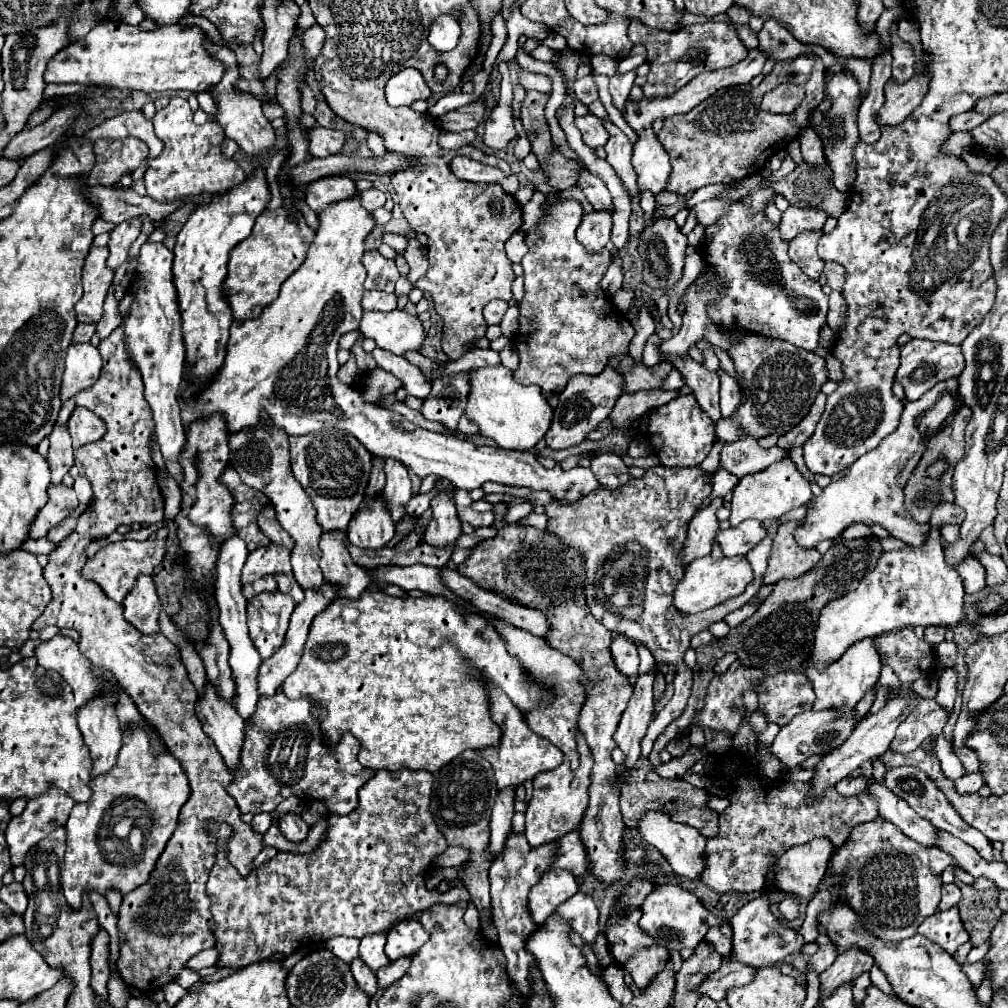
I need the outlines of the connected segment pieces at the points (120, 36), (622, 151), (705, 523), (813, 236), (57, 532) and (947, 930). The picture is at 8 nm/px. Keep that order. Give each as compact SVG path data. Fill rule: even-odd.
M102 21L84 39L70 43L48 63L46 83L82 83L90 87L114 87L126 91L160 93L186 89L192 93L206 91L218 83L224 67L214 61L202 47L204 31L200 27L168 25L164 29L142 31L120 21Z
M602 119L602 125L606 127L606 131L608 131L608 135L610 135L608 143L604 145L604 149L606 149L606 153L608 153L608 155L606 155L606 161L616 169L618 177L622 179L622 183L624 183L624 187L628 189L630 195L640 193L640 191L636 189L636 171L632 169L632 163L630 163L632 145L630 145L628 137L626 137L612 121L608 121L608 119Z
M716 497L710 501L710 505L706 505L704 509L696 511L696 515L690 521L690 529L688 529L688 541L686 541L686 549L682 555L682 561L692 561L704 555L710 555L710 547L712 541L718 533L718 519L716 519L716 511L718 507L722 507L724 499Z
M808 231L802 233L800 237L790 241L790 259L810 277L810 279L818 279L824 267L824 261L818 257L816 253L816 245L820 239L822 231Z
M68 517L68 519L64 519L62 523L58 523L58 525L54 525L54 527L50 529L48 535L46 535L46 539L48 539L50 543L60 543L68 533L72 533L72 527L76 527L76 519Z
M958 907L936 911L934 915L926 917L924 923L918 927L918 933L940 945L950 955L954 955L954 951L968 941L968 933L958 917Z

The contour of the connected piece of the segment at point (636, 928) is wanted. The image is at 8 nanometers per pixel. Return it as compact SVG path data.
M628 909L628 913L626 913L624 917L616 917L616 913L612 911L612 913L610 913L610 919L608 919L606 939L608 939L608 943L610 943L610 951L612 951L614 959L616 959L624 969L630 971L636 987L642 991L642 989L646 989L646 987L650 985L650 981L656 977L656 973L660 973L660 971L666 967L666 963L670 961L670 953L668 953L664 947L656 945L656 943L652 941L652 937L648 937L648 935L640 929L640 925L638 925L640 917L642 917L642 911L640 911L640 909Z

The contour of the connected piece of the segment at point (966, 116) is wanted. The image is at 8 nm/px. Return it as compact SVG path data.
M966 111L966 113L954 115L954 117L950 119L948 127L950 127L952 133L954 133L954 131L970 131L970 129L974 129L976 125L980 125L984 119L986 119L984 115L978 115L978 113L974 113L974 111Z

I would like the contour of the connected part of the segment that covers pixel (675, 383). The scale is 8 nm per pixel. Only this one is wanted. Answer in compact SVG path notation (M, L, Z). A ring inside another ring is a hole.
M672 369L672 371L668 373L668 377L662 381L660 389L664 389L664 391L676 391L676 389L680 389L682 385L684 385L684 381L682 381L678 369Z

